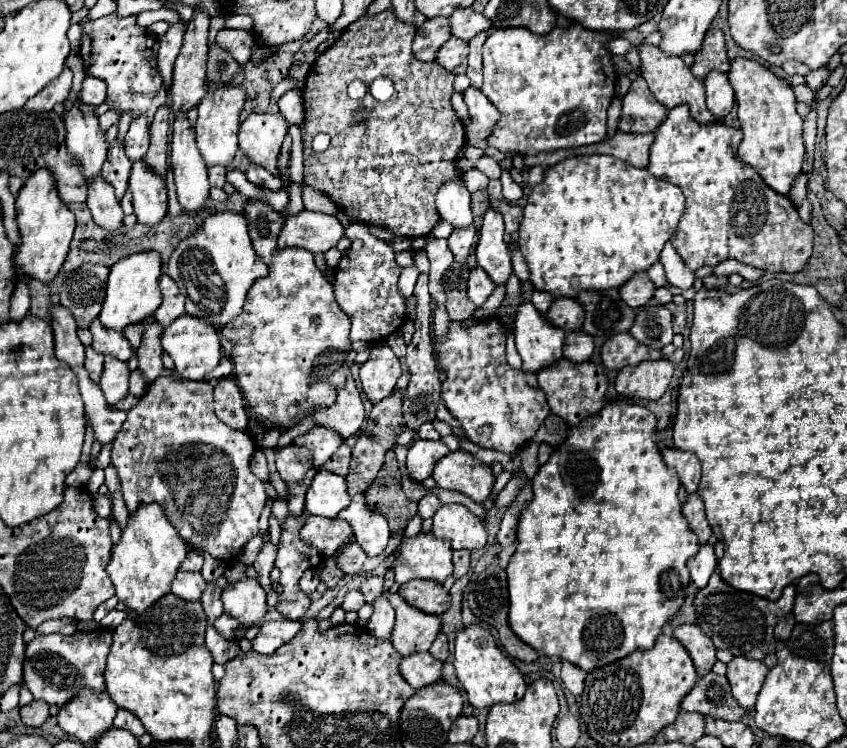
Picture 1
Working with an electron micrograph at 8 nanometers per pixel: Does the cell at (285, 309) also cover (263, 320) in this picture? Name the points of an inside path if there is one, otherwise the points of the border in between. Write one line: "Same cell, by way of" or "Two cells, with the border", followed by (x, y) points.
Same cell, by way of (277, 314)

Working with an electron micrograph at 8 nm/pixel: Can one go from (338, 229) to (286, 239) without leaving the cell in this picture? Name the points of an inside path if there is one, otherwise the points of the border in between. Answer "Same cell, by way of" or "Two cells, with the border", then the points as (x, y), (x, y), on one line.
Same cell, by way of (312, 240)

